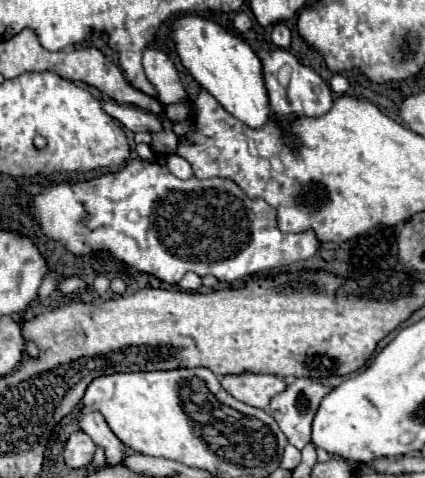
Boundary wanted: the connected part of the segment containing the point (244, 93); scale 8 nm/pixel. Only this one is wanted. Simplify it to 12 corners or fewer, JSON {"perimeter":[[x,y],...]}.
{"perimeter":[[201,16],[169,30],[181,64],[251,128],[271,108],[243,38]]}

